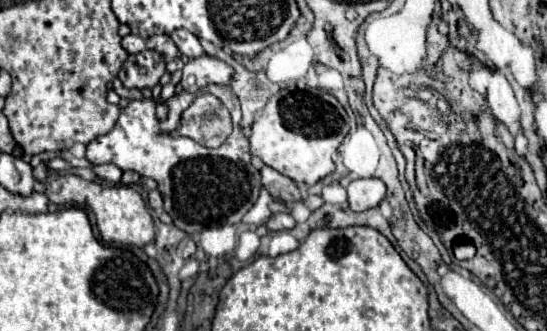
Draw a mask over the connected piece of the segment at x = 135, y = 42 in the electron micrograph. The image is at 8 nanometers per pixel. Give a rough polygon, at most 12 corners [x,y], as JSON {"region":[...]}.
{"region":[[137,35],[123,37],[127,53],[139,53],[145,49],[145,41]]}

